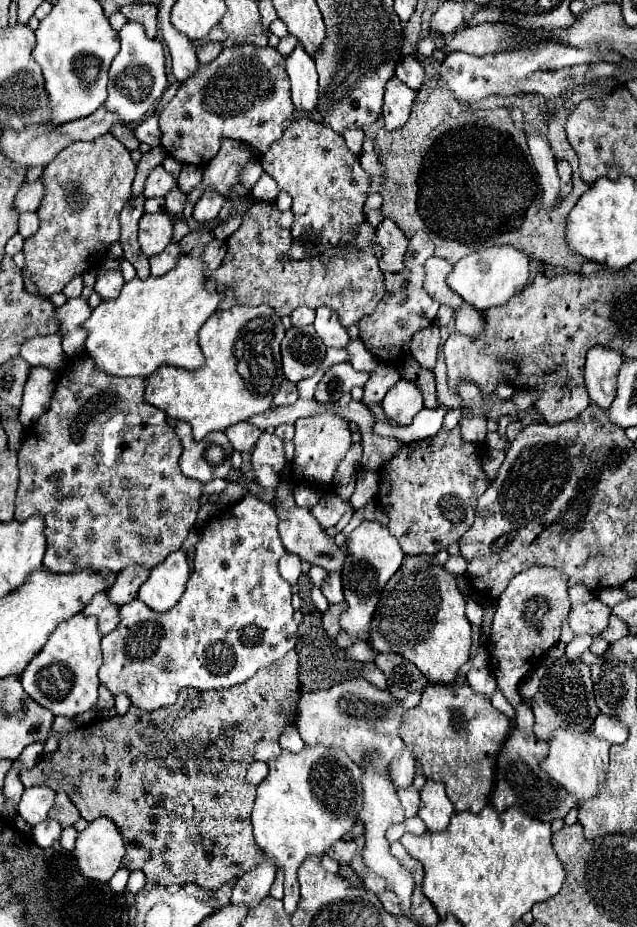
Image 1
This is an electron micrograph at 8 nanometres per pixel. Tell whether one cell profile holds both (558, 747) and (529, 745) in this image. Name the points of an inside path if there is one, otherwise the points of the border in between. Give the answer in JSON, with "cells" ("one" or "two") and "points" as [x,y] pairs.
{"cells":"two","points":[[548,742],[548,755],[540,766],[543,771],[549,774],[552,780],[556,781],[556,784],[564,787]]}

